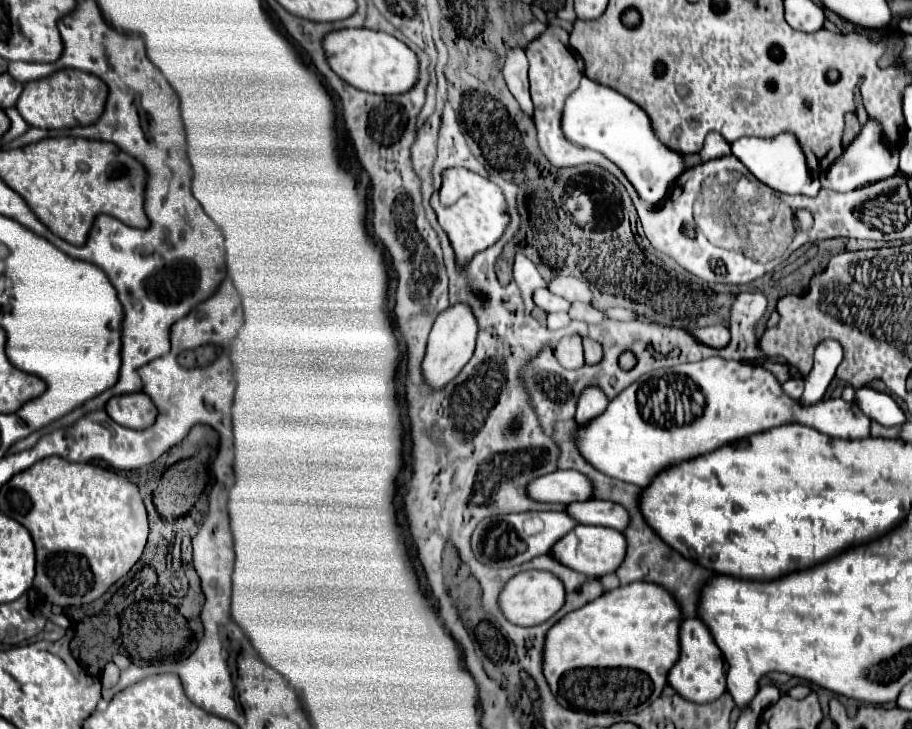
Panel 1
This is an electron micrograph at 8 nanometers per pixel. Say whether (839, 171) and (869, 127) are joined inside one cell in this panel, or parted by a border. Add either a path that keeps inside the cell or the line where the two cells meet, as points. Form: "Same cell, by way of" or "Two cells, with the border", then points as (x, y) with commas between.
Same cell, by way of (856, 150)

